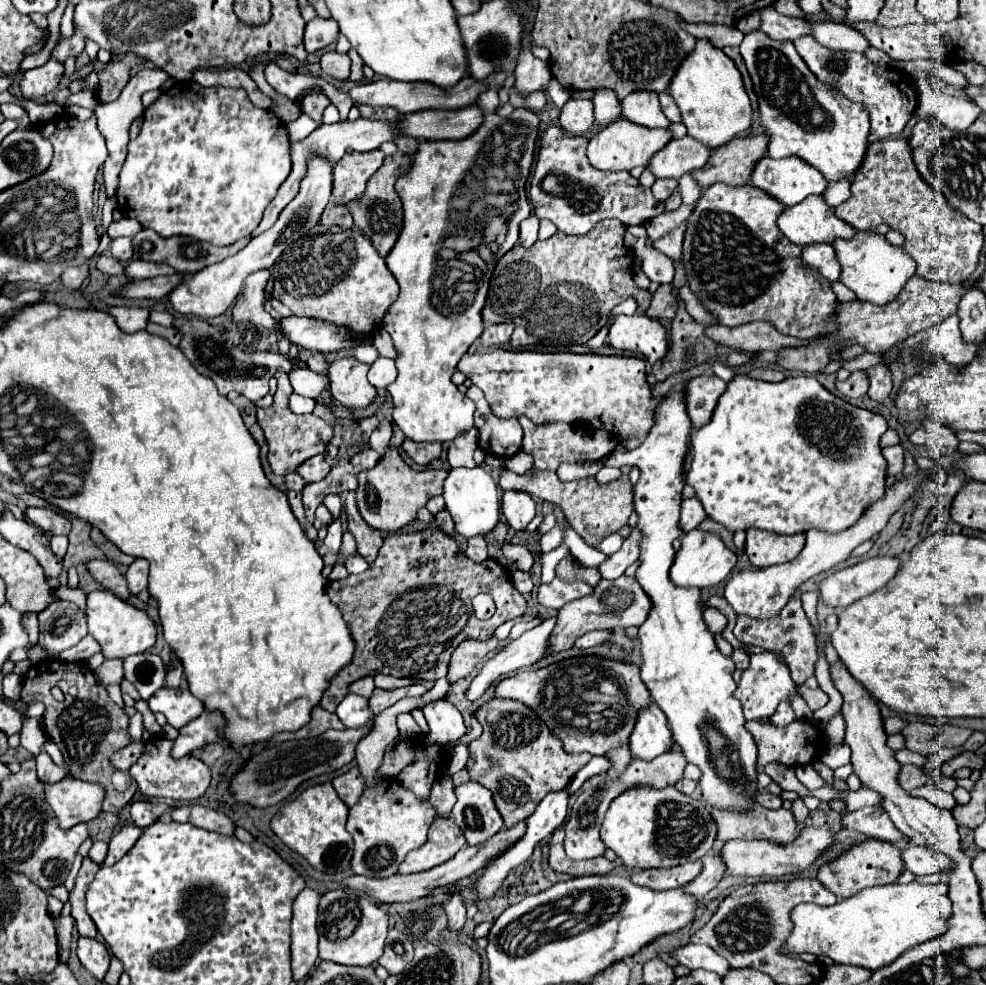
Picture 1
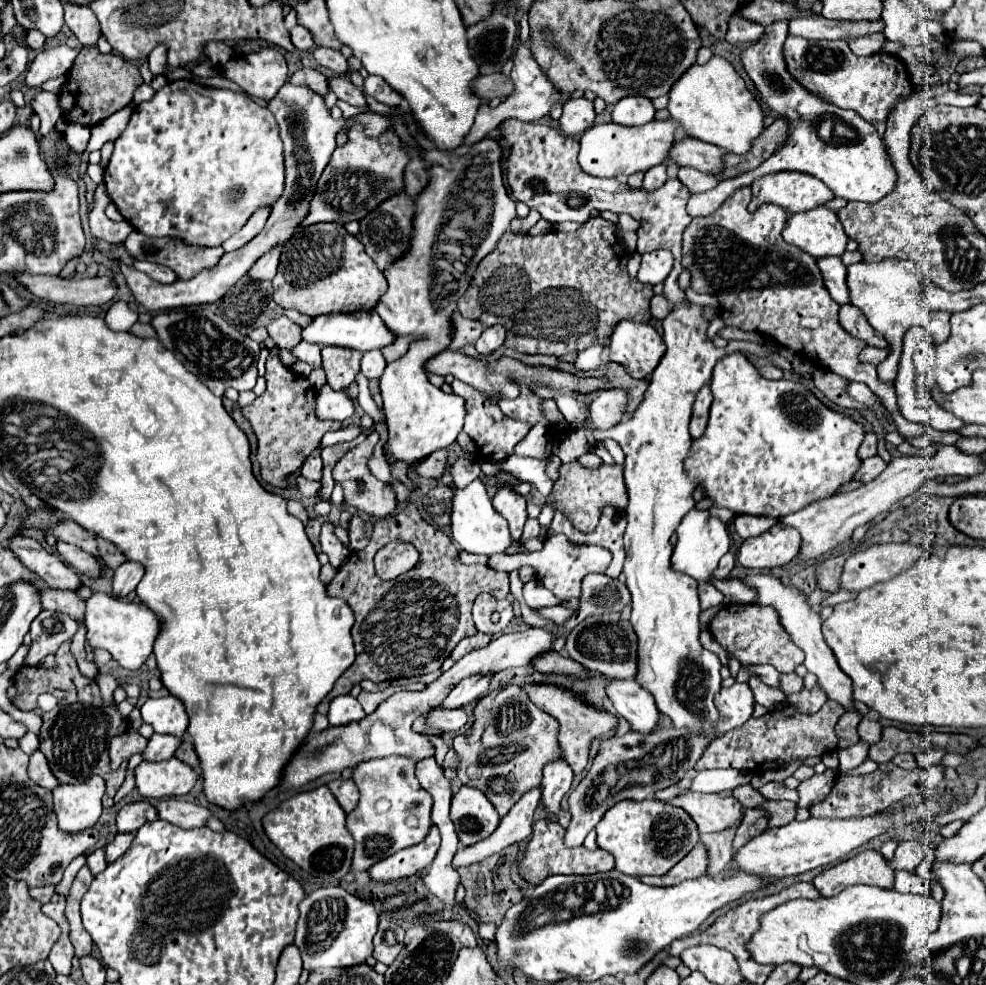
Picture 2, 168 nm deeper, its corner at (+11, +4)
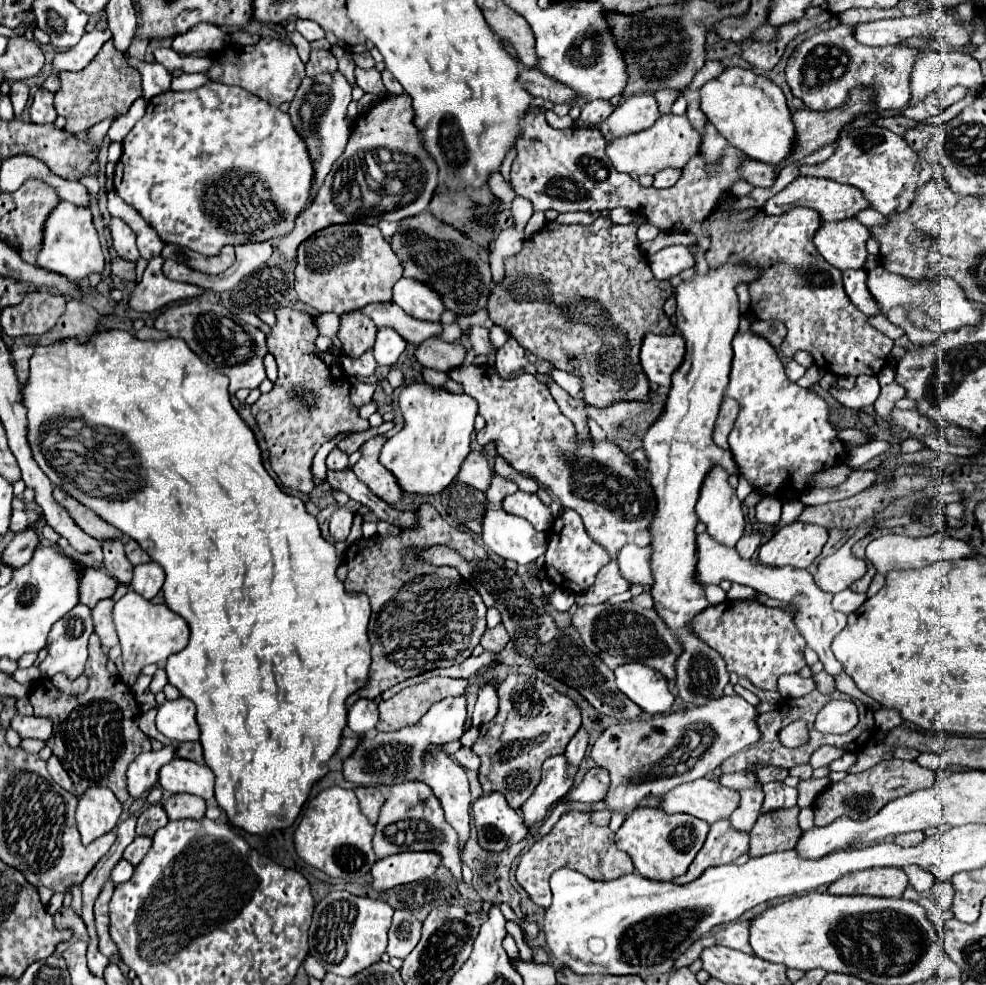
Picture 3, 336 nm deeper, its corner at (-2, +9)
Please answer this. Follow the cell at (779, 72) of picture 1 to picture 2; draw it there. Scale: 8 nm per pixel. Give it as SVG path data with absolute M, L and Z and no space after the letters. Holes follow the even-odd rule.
M786 21L774 23L766 27L764 35L754 45L744 49L740 55L748 77L754 81L758 93L762 95L762 101L774 113L778 113L780 117L786 117L790 127L786 141L756 171L752 171L752 175L740 177L740 179L726 179L726 181L720 181L710 191L692 193L686 205L688 215L692 217L710 215L736 189L750 185L754 177L776 173L776 171L802 171L802 173L814 175L820 181L824 181L836 197L842 197L846 201L872 203L888 195L888 191L892 191L896 173L894 173L894 167L890 165L890 157L886 153L884 141L878 137L874 125L868 123L866 119L860 119L856 111L842 109L834 103L828 103L820 95L802 87L796 79L792 79L782 55L782 45L786 37L788 37ZM824 121L832 123L832 137L828 137L826 133L824 135L820 133L822 131L820 125Z

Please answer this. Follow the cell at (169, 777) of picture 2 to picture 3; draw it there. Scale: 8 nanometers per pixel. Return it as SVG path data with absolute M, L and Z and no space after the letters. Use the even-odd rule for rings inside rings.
M173 758L159 772L159 784L171 794L195 794L205 800L213 798L215 776L209 766L189 762L183 758Z

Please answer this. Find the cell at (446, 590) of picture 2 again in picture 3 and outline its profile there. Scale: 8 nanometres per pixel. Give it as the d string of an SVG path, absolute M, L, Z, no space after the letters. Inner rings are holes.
M431 504L419 506L419 528L417 530L403 530L397 536L381 536L381 538L375 536L369 540L361 538L347 546L345 556L343 556L343 560L347 558L347 568L349 568L345 590L347 592L365 592L373 606L373 614L371 614L371 622L369 622L369 642L373 646L371 678L369 678L369 686L355 692L357 698L373 700L373 698L381 696L385 690L389 690L391 686L395 686L411 676L423 674L433 668L447 668L447 666L461 664L463 660L467 660L471 656L473 648L479 644L483 632L487 630L487 626L485 626L487 608L485 608L481 596L477 594L477 590L473 590L473 586L469 586L469 582L465 582L457 574L455 568L433 566L427 562L413 562L411 566L403 566L403 556L409 550L421 552L421 550L427 550L427 548L439 546L439 544L457 550L459 554L463 554L469 560L487 558L487 552L471 538L471 534L449 526Z

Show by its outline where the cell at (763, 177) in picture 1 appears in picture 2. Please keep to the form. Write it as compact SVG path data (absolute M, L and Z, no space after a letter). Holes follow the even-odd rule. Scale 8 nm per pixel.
M778 171L754 179L752 183L752 207L760 203L774 203L788 213L808 211L812 207L824 205L832 199L832 191L820 179L804 175L798 171Z

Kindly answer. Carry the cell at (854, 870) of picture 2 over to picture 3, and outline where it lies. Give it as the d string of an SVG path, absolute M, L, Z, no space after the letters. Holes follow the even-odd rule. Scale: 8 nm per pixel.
M861 870L857 874L847 874L845 878L833 882L827 892L835 896L877 896L877 898L901 898L907 888L909 878L903 870Z

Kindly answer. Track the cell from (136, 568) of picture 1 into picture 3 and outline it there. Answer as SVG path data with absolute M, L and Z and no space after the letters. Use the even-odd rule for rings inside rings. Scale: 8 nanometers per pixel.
M149 562L135 566L131 588L143 598L153 600L163 588L163 582L165 582L165 570L157 562Z

